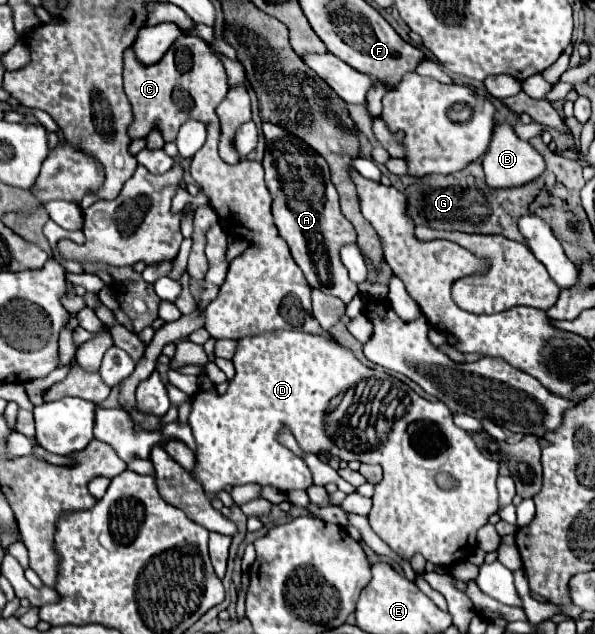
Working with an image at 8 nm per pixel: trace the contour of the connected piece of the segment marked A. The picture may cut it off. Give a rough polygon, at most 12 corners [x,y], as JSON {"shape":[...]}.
{"shape":[[263,124],[273,216],[311,288],[349,304],[357,232],[327,162]]}

